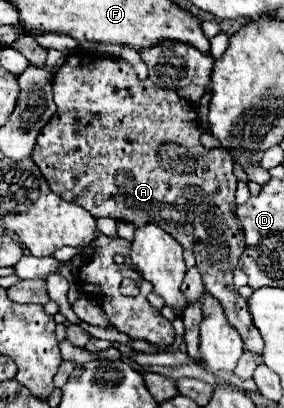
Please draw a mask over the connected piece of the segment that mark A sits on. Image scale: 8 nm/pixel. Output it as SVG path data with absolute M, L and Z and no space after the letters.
M76 52L76 54L70 54L64 62L62 68L58 68L54 72L54 82L52 82L52 92L54 92L54 102L58 106L56 114L50 118L48 126L44 126L44 130L40 130L40 138L36 138L36 150L32 150L32 160L36 162L36 166L40 168L40 172L44 174L44 178L48 180L50 188L62 196L64 200L68 202L74 202L78 206L82 206L84 210L88 210L92 216L108 216L108 218L114 218L114 220L120 220L120 222L130 222L134 226L144 226L148 222L160 226L162 230L166 230L168 234L172 234L180 244L182 248L188 248L194 252L196 256L196 268L200 270L202 274L202 282L206 286L206 290L220 300L220 304L224 306L224 312L226 312L226 318L228 322L240 332L242 340L244 340L244 348L254 352L254 358L256 362L260 364L262 362L262 338L260 338L260 332L256 330L254 322L252 322L252 316L248 314L248 302L246 298L242 298L238 294L238 290L234 288L232 284L232 272L238 264L238 258L240 254L244 252L244 234L242 234L242 226L240 226L240 220L236 218L236 200L234 200L234 192L236 192L236 176L232 172L232 156L228 154L228 150L224 148L212 148L212 150L206 150L200 142L200 128L198 128L198 114L196 114L196 108L190 100L184 100L180 98L174 90L162 90L158 88L152 80L140 80L136 70L122 58L100 58L98 54L90 54L90 52Z

